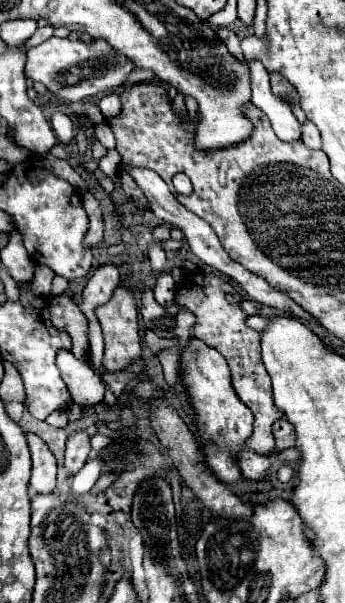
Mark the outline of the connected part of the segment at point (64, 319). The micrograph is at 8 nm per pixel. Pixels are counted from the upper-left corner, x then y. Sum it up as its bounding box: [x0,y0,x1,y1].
[50,295,90,361]

